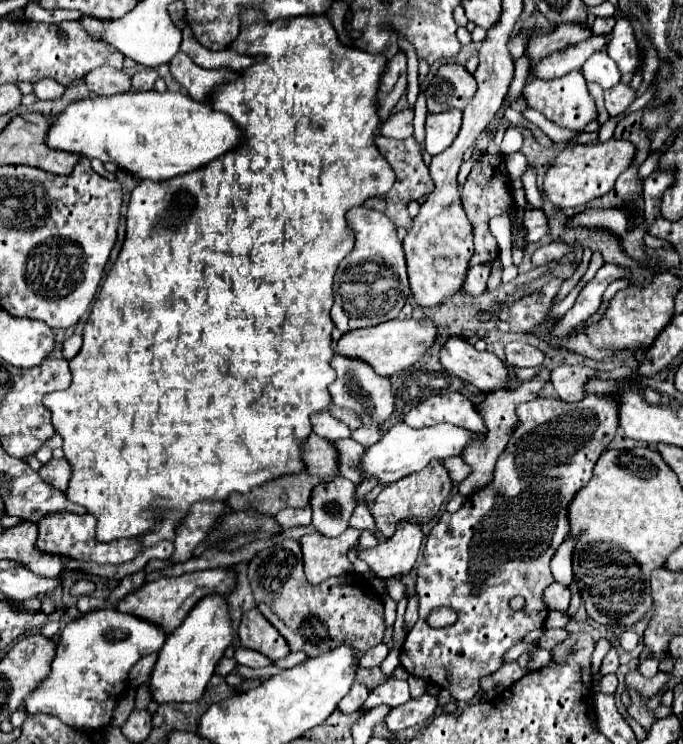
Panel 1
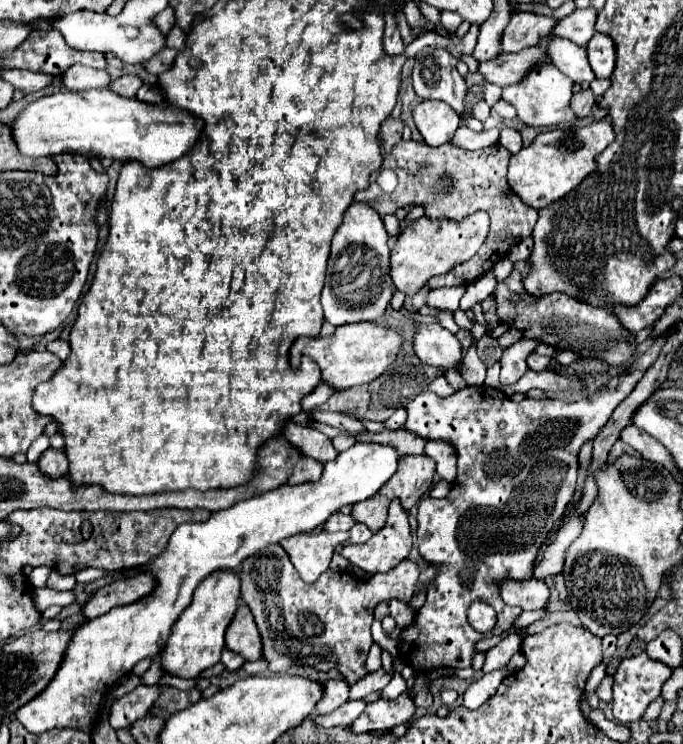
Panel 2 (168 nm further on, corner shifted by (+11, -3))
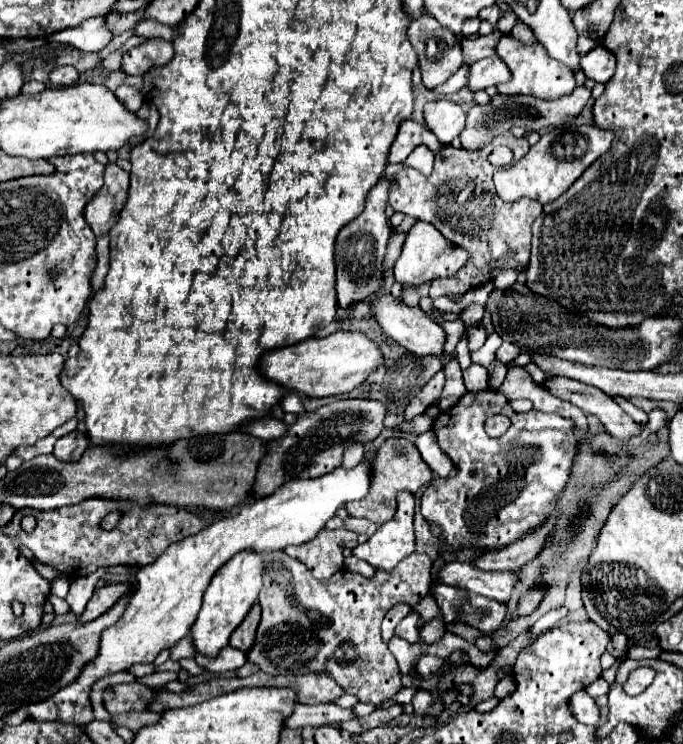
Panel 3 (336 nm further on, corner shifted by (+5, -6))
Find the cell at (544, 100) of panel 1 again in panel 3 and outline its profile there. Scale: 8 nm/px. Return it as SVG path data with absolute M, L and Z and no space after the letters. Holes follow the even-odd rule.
M505 34L501 42L497 44L497 56L505 60L507 66L511 66L511 80L507 84L499 84L497 90L505 96L515 96L515 94L527 94L539 100L559 100L575 90L575 76L569 68L563 68L557 60L551 60L547 56L547 50L541 44L531 46L521 46L515 38Z

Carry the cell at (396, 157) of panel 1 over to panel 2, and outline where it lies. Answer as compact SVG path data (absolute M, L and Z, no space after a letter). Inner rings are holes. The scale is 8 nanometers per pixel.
M401 141L393 147L391 153L383 155L383 169L393 169L399 177L399 185L393 193L383 193L375 179L371 179L369 189L359 191L355 195L355 201L369 203L381 217L387 213L395 213L401 207L407 205L421 205L419 199L429 199L429 211L445 211L445 205L441 207L441 201L447 197L449 189L449 219L459 219L461 215L473 215L475 211L487 211L491 217L491 229L487 235L485 245L481 247L481 253L473 259L473 265L457 265L451 269L449 275L445 275L445 281L429 281L431 289L437 287L455 287L455 285L469 285L475 279L479 279L485 269L485 261L491 259L491 265L503 257L507 257L509 249L513 245L519 245L525 237L531 235L533 225L537 221L537 209L527 207L507 185L507 163L511 159L511 153L501 145L493 143L489 147L477 149L477 151L465 151L459 147L449 147L449 143L439 147L429 147L425 143L417 141Z

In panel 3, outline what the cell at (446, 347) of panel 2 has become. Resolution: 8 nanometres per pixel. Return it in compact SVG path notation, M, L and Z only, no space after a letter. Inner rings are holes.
M381 296L373 304L373 312L375 312L375 318L379 320L379 326L383 328L383 332L389 338L393 338L397 344L405 346L409 352L413 352L417 356L441 356L443 354L447 334L421 308L409 308L405 304L397 304L393 296Z

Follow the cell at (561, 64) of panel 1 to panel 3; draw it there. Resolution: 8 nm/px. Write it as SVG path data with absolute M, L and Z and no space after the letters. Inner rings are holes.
M489 56L471 64L469 88L477 92L477 90L485 90L487 86L503 84L509 78L511 78L511 70L507 68L507 64L499 56Z

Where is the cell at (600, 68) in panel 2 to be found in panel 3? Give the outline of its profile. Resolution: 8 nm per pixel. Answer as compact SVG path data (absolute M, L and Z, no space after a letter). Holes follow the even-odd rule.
M595 46L587 56L581 56L581 60L583 60L583 72L587 78L603 84L611 80L615 72L615 56L611 56L607 48Z

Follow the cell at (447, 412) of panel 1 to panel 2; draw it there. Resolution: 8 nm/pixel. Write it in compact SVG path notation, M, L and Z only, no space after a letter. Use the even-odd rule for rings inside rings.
M667 337L657 339L657 343L643 355L639 355L631 367L617 377L613 377L603 389L599 389L593 397L581 399L575 403L565 403L559 399L523 399L521 403L511 401L503 391L479 385L479 387L463 387L455 391L451 397L437 397L431 391L417 395L409 405L409 417L405 421L407 431L435 441L449 443L457 453L457 477L453 487L445 499L423 497L417 507L417 539L419 553L429 563L439 567L437 577L429 583L427 601L417 611L415 623L403 629L401 657L419 671L435 671L439 667L471 667L471 657L475 653L475 643L483 639L483 633L475 631L467 621L467 609L473 601L481 599L489 603L497 611L495 627L485 635L501 635L511 629L513 621L519 617L521 609L509 607L503 603L497 581L503 577L529 579L533 577L533 561L549 535L553 523L565 513L577 483L579 459L577 453L587 439L597 437L601 427L609 421L613 409L633 391L637 381L645 375L651 363L657 359ZM501 491L515 491L509 497L501 497Z

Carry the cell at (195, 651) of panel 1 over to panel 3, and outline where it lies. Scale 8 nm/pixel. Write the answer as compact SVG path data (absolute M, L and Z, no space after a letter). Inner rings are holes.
M241 552L241 554L233 556L233 560L223 564L223 568L219 568L219 572L213 576L211 584L205 590L201 612L189 632L197 654L215 658L225 646L229 646L229 638L231 638L233 630L247 616L249 608L257 600L257 594L263 586L261 570L263 570L263 556L255 554L255 552Z

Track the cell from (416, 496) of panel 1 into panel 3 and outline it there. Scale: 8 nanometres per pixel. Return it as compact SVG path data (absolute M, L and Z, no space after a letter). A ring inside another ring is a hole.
M389 438L381 446L381 450L373 458L373 462L375 462L375 480L371 482L369 496L363 498L363 500L359 500L359 502L347 504L345 510L353 518L367 518L367 520L375 522L377 526L381 526L381 524L385 524L387 520L391 520L395 516L395 508L397 508L395 498L397 498L397 494L403 492L403 490L407 490L411 494L419 492L423 486L431 484L433 472L423 462L423 458L421 458L419 450L415 448L415 444L411 440L407 440L407 438Z

